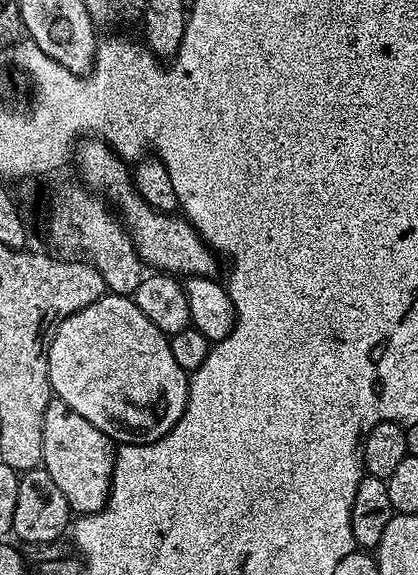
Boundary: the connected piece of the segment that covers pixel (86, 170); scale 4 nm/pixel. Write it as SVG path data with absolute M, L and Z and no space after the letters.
M88 137L83 143L84 148L76 155L76 167L80 170L79 182L93 193L108 191L107 202L114 208L115 214L128 232L134 249L149 268L175 277L212 277L217 274L216 252L205 243L204 238L192 228L187 219L176 213L156 211L150 205L146 205L146 201L142 201L132 183L129 164L114 154L101 139Z

